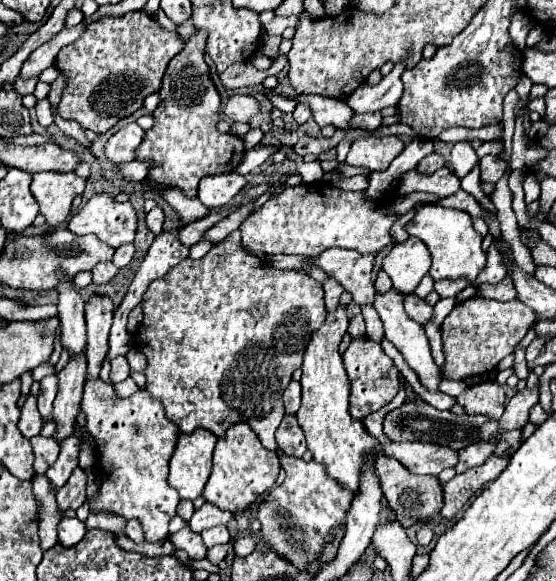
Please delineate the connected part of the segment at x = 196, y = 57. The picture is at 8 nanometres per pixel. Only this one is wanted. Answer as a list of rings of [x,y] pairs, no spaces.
[[[195,31],[191,35],[191,39],[185,43],[185,49],[171,59],[171,65],[167,67],[167,73],[163,75],[163,85],[159,89],[161,103],[151,113],[155,125],[149,131],[145,131],[141,145],[135,149],[137,161],[153,163],[153,167],[149,169],[149,175],[145,179],[149,185],[159,185],[163,189],[177,187],[177,189],[181,189],[181,193],[185,197],[197,197],[199,181],[205,175],[219,175],[219,173],[235,171],[245,155],[245,145],[237,135],[217,131],[217,123],[221,119],[221,95],[219,95],[217,87],[213,85],[213,81],[209,77],[209,67],[203,59],[205,57],[205,41],[207,41],[207,33]]]

